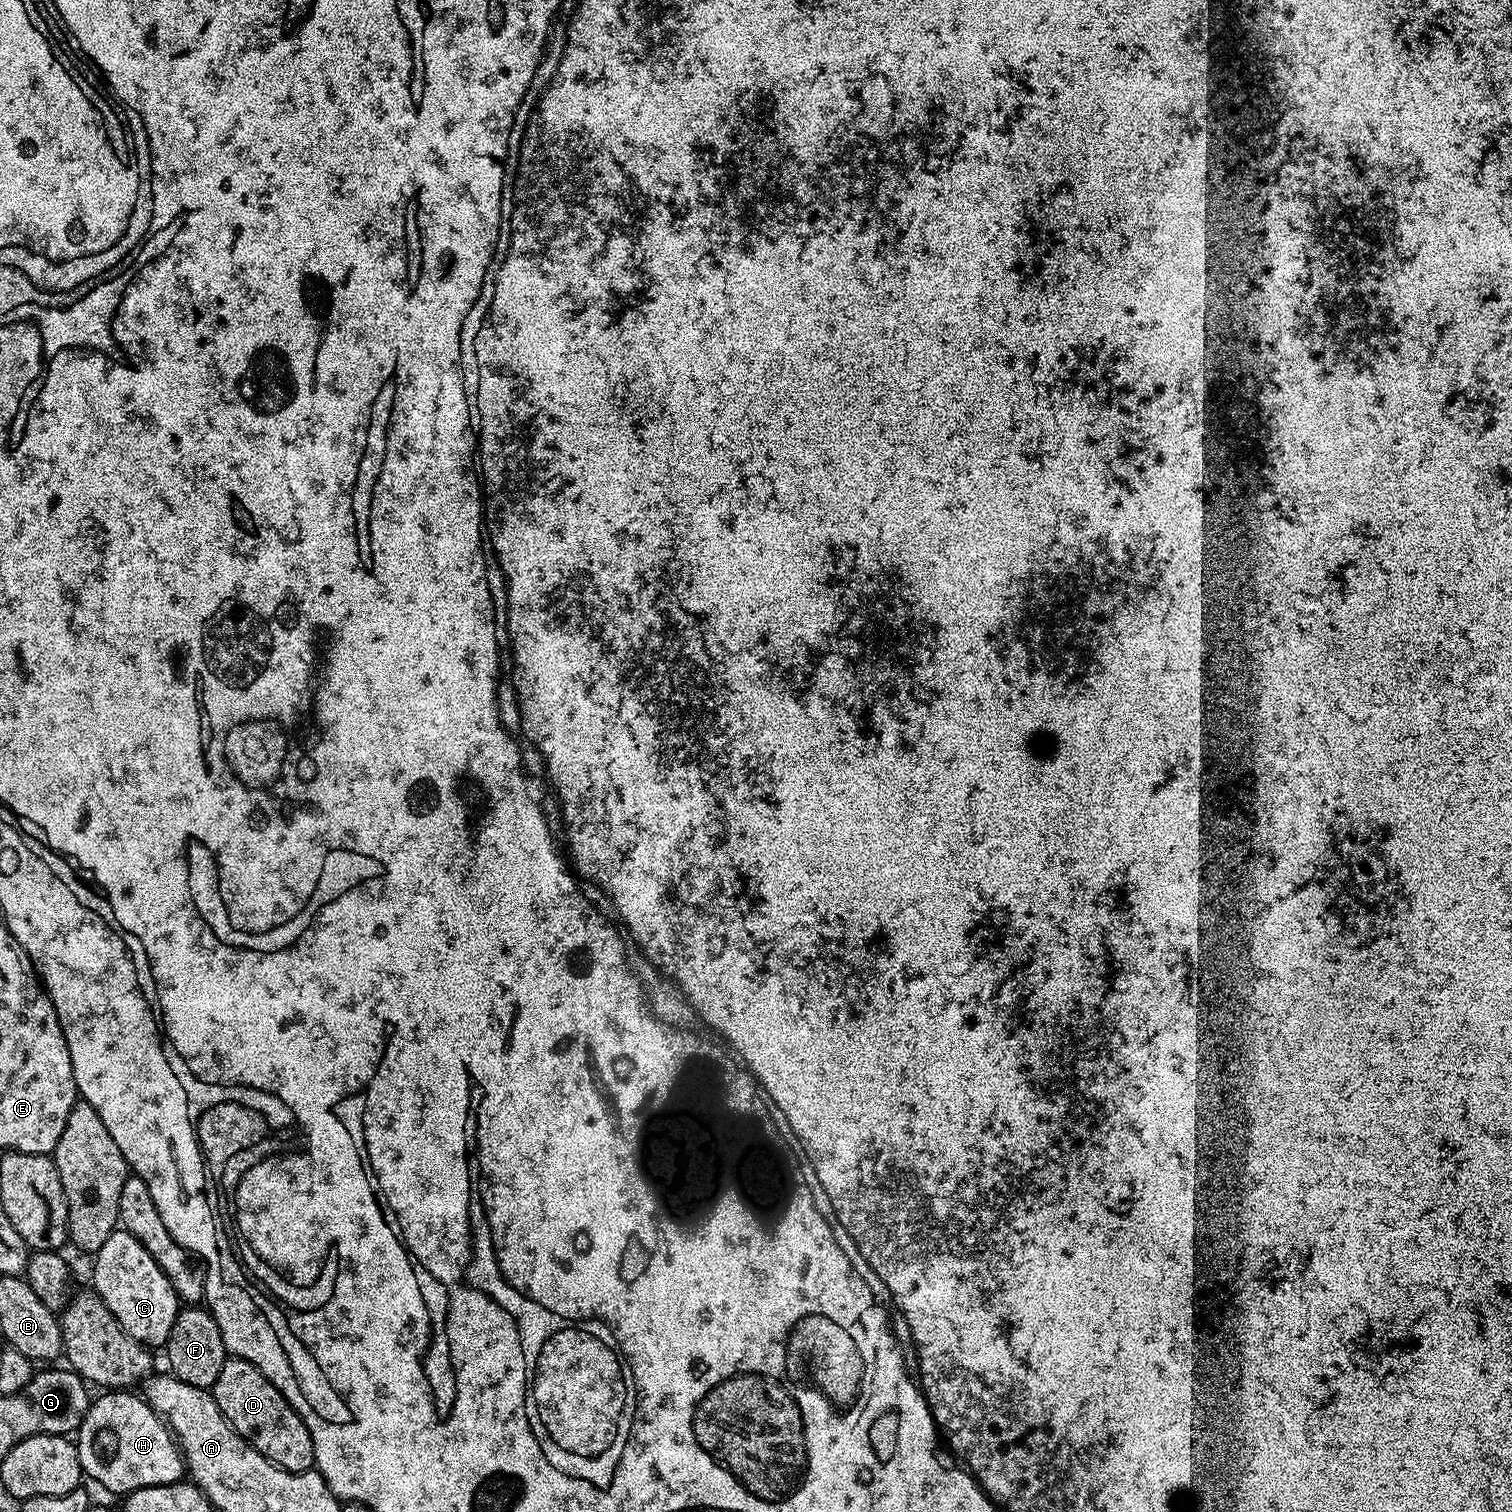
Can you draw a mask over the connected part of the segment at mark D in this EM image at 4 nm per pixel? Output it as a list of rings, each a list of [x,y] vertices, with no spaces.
[[[229,1358],[222,1366],[222,1374],[211,1388],[212,1397],[218,1402],[218,1410],[230,1422],[232,1429],[243,1438],[247,1444],[254,1446],[271,1462],[288,1472],[307,1472],[315,1465],[314,1442],[310,1438],[310,1430],[302,1422],[300,1415],[286,1402],[284,1395],[261,1374],[254,1365],[239,1358]]]

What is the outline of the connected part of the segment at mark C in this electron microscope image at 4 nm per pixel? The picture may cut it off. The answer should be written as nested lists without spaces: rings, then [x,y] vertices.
[[[117,1230],[110,1234],[110,1238],[106,1238],[106,1242],[102,1242],[100,1249],[94,1253],[94,1260],[96,1260],[96,1265],[92,1268],[93,1285],[91,1284],[91,1287],[96,1295],[102,1298],[102,1302],[106,1302],[110,1314],[114,1314],[114,1318],[118,1318],[122,1330],[126,1330],[126,1334],[130,1334],[130,1338],[134,1338],[139,1344],[145,1345],[149,1349],[163,1349],[168,1343],[170,1330],[174,1326],[174,1318],[180,1313],[182,1304],[174,1286],[170,1286],[166,1274],[162,1274],[158,1262],[154,1262],[154,1258],[150,1258],[146,1246],[142,1246],[142,1242],[138,1242],[138,1238],[134,1238],[134,1234]]]

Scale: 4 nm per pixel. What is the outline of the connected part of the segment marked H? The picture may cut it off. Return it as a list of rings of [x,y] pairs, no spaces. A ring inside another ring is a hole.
[[[108,1390],[97,1400],[95,1397],[74,1433],[74,1443],[81,1473],[87,1479],[89,1476],[97,1480],[108,1492],[127,1494],[139,1488],[174,1484],[186,1472],[184,1455],[164,1418],[148,1405],[143,1395],[128,1390]]]

